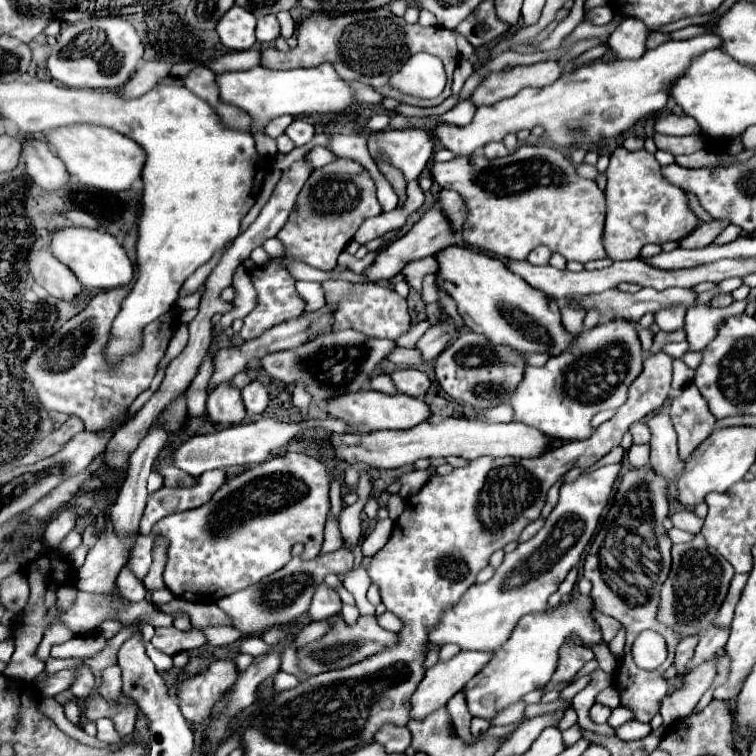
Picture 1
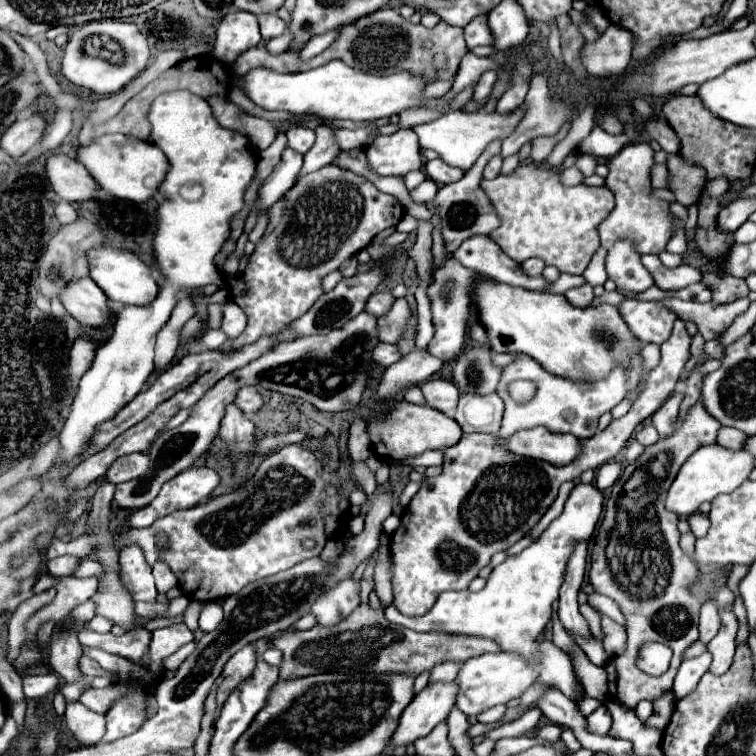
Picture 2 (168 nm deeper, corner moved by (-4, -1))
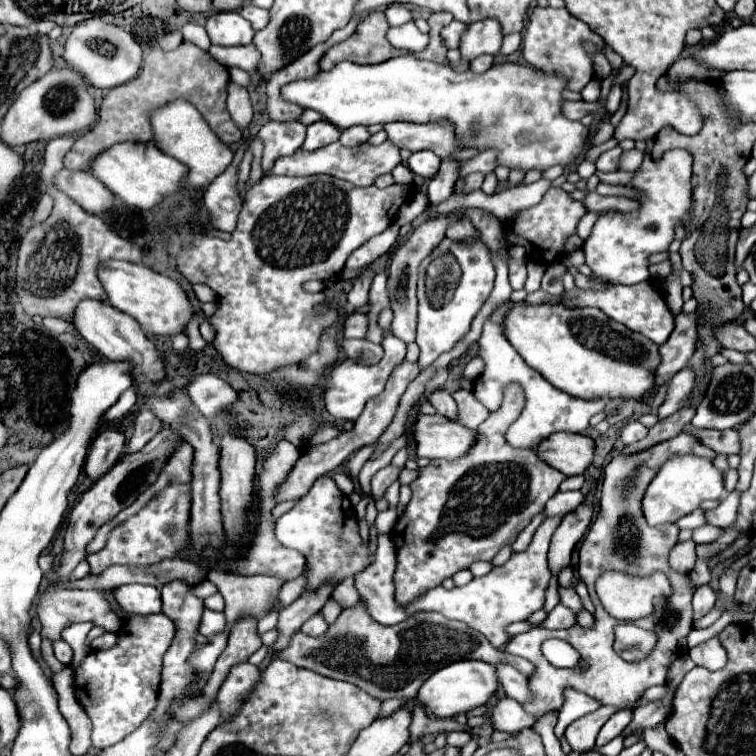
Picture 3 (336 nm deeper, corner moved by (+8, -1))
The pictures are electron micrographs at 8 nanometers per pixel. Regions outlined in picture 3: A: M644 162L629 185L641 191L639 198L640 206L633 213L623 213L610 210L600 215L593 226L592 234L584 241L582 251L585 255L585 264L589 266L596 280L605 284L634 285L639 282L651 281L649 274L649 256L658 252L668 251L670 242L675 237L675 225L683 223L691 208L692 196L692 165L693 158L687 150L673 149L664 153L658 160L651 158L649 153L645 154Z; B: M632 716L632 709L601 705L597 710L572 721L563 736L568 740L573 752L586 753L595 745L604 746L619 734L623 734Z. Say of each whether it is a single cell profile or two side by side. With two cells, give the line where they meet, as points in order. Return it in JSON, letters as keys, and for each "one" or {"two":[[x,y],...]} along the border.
{"A":"one","B":{"two":[[617,710],[599,728],[594,740],[595,744]]}}

